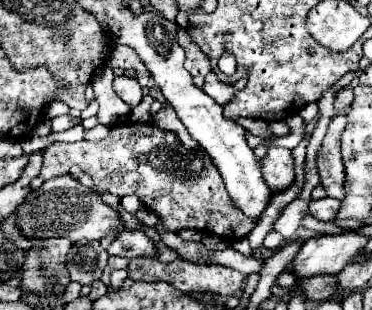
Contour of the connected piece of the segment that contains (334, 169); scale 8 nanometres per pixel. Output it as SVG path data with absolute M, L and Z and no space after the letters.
M337 114L331 118L331 130L323 139L316 160L320 184L329 198L339 198L339 200L345 194L343 190L345 168L341 162L341 134L345 130L345 124L347 124L345 114Z

